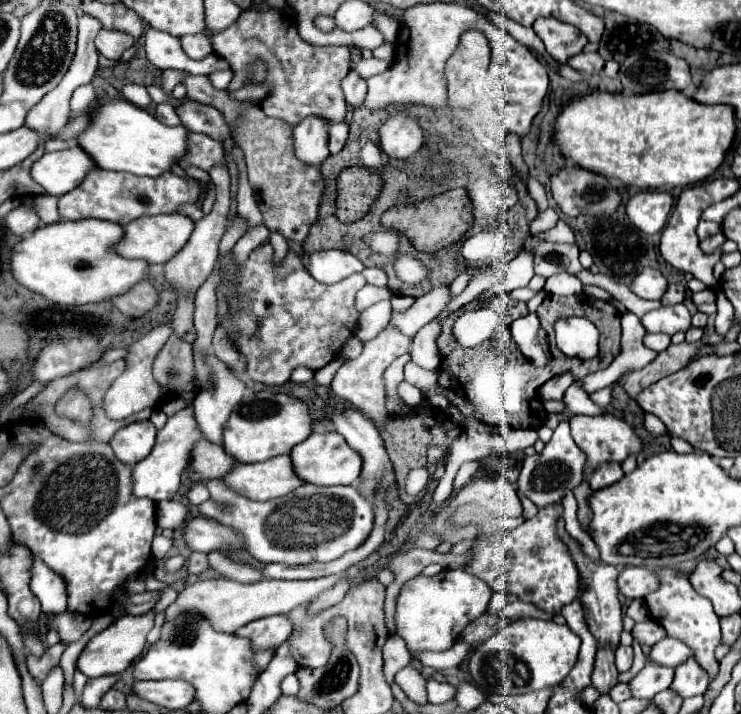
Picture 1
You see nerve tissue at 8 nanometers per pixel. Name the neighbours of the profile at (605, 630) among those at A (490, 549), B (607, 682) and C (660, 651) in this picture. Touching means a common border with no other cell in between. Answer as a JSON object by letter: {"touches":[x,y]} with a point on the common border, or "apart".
{"A":{"touches":[569,552]},"B":{"touches":[607,644]},"C":"apart"}

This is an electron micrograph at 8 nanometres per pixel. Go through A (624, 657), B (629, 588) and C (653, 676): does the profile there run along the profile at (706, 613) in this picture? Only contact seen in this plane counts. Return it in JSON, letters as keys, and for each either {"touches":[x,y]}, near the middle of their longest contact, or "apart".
{"A":"apart","B":{"touches":[658,587]},"C":"apart"}

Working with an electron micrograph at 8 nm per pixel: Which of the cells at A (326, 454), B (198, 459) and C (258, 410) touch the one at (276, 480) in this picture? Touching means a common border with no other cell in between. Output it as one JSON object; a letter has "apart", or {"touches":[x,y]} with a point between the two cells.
{"A":{"touches":[293,470]},"B":{"touches":[230,469]},"C":{"touches":[262,461]}}

